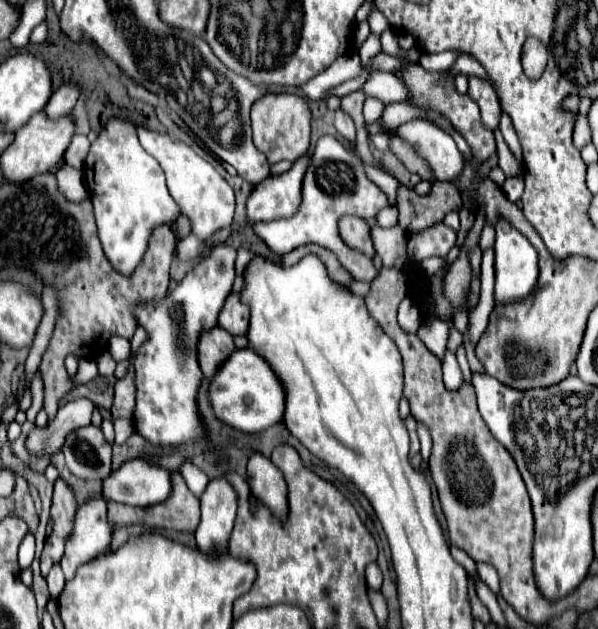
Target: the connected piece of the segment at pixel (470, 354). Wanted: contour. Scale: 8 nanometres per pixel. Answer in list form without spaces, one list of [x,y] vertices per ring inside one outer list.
[[[467,329],[463,335],[463,343],[466,350],[466,356],[470,365],[470,369],[473,372],[485,372],[483,366],[480,364],[480,361],[476,358],[474,347],[470,344],[469,330]]]

